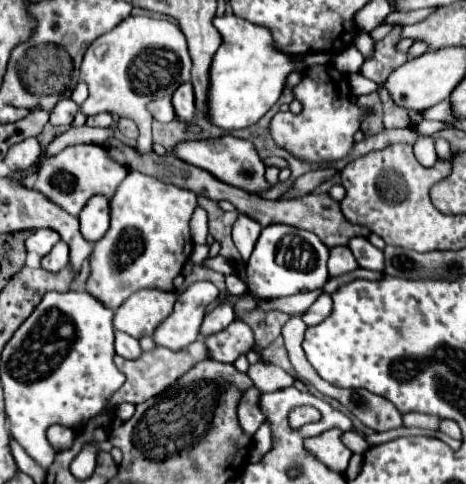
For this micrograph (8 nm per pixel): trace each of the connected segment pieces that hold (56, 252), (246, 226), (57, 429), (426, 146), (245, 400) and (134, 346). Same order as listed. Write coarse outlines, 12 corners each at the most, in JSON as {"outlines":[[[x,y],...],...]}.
{"outlines":[[[58,241],[42,269],[58,273],[68,265],[68,247]],[[240,215],[232,229],[234,245],[246,261],[258,241],[262,225]],[[52,425],[46,431],[50,445],[60,451],[72,445],[74,433],[68,427]],[[420,137],[414,143],[416,159],[424,167],[438,161],[434,141]],[[251,387],[238,403],[238,423],[248,437],[266,419],[258,409],[260,391]],[[116,331],[116,353],[138,359],[142,349],[136,339]]]}

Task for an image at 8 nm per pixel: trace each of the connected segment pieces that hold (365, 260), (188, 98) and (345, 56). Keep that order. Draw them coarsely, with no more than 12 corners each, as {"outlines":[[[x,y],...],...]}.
{"outlines":[[[352,239],[360,267],[384,271],[384,253],[368,239]],[[182,83],[172,105],[180,121],[194,121],[194,93],[190,83]],[[356,47],[332,57],[342,73],[358,73],[364,57]]]}

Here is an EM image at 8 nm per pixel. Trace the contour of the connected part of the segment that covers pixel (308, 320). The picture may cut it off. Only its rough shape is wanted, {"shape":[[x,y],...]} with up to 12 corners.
{"shape":[[322,295],[302,315],[306,325],[318,325],[330,315],[332,299]]}

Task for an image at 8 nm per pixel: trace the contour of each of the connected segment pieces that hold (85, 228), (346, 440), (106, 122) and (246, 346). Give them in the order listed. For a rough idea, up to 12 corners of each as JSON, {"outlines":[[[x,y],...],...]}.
{"outlines":[[[90,199],[80,213],[80,233],[94,243],[106,235],[110,205]],[[354,431],[342,433],[342,443],[352,453],[364,453],[370,445]],[[108,113],[86,119],[88,127],[112,127]],[[236,319],[206,337],[214,361],[234,363],[252,349],[254,337]]]}

